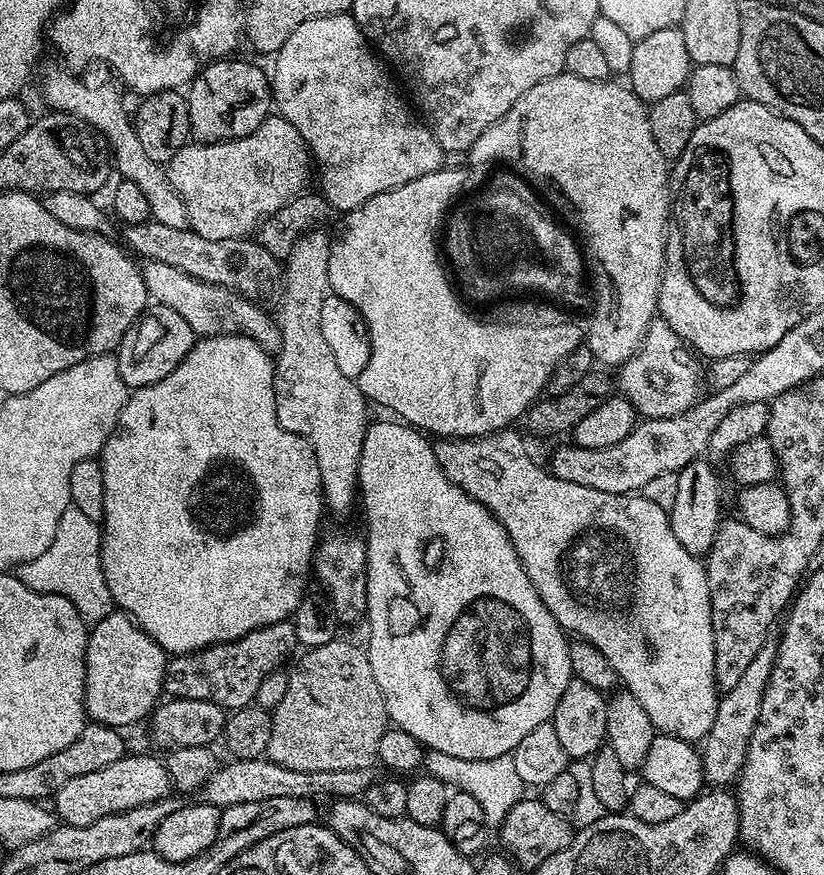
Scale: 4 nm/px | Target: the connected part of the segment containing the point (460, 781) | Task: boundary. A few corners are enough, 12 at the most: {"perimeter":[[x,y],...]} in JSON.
{"perimeter":[[424,754],[423,771],[471,794],[490,826],[526,796],[511,755]]}

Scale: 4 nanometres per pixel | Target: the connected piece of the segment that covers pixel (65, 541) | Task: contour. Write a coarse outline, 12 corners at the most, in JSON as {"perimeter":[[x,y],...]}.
{"perimeter":[[69,506],[54,542],[14,574],[70,598],[91,626],[114,611],[101,525]]}

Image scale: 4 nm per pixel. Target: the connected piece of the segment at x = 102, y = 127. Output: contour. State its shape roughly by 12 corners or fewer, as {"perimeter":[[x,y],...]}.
{"perimeter":[[52,68],[44,100],[103,137],[115,171],[149,199],[151,219],[188,228],[167,167],[138,142],[108,84]]}

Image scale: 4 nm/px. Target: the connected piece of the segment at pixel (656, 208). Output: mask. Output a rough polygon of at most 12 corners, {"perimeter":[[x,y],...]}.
{"perimeter":[[546,78],[466,153],[565,208],[593,361],[658,316],[670,162],[631,87]]}

